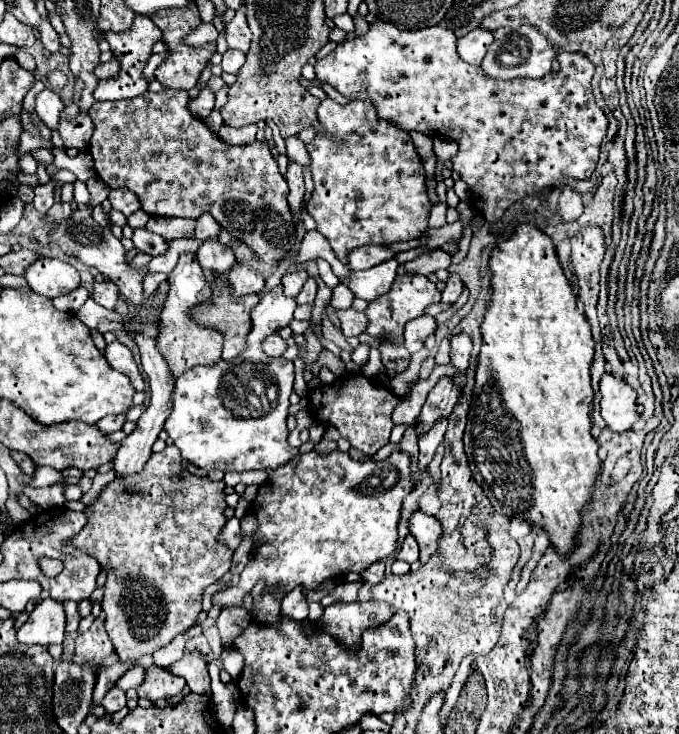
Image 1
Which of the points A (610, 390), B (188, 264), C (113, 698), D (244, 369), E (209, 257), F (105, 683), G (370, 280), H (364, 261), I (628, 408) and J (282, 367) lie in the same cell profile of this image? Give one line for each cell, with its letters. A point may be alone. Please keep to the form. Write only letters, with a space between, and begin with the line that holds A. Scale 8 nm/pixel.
A I
B
C
D J
E
F
G
H

